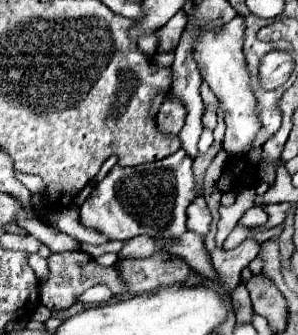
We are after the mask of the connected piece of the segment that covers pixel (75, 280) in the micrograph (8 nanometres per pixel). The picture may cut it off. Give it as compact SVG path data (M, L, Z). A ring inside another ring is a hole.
M70 251L70 253L54 253L48 257L48 267L50 267L50 275L48 281L40 285L40 303L46 305L48 309L68 309L72 307L78 297L94 287L94 285L108 285L114 295L124 293L124 285L118 281L118 275L114 271L114 267L100 267L98 263L92 261L92 257L84 251Z

